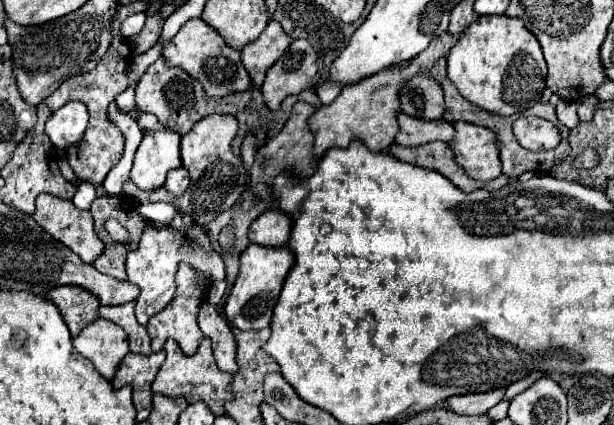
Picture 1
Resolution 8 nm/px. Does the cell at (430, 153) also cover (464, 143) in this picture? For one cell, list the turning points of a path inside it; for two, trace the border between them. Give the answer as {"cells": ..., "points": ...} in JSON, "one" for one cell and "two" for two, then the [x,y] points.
{"cells":"two","points":[[449,143],[455,160],[471,178],[488,182],[498,178],[502,173]]}

